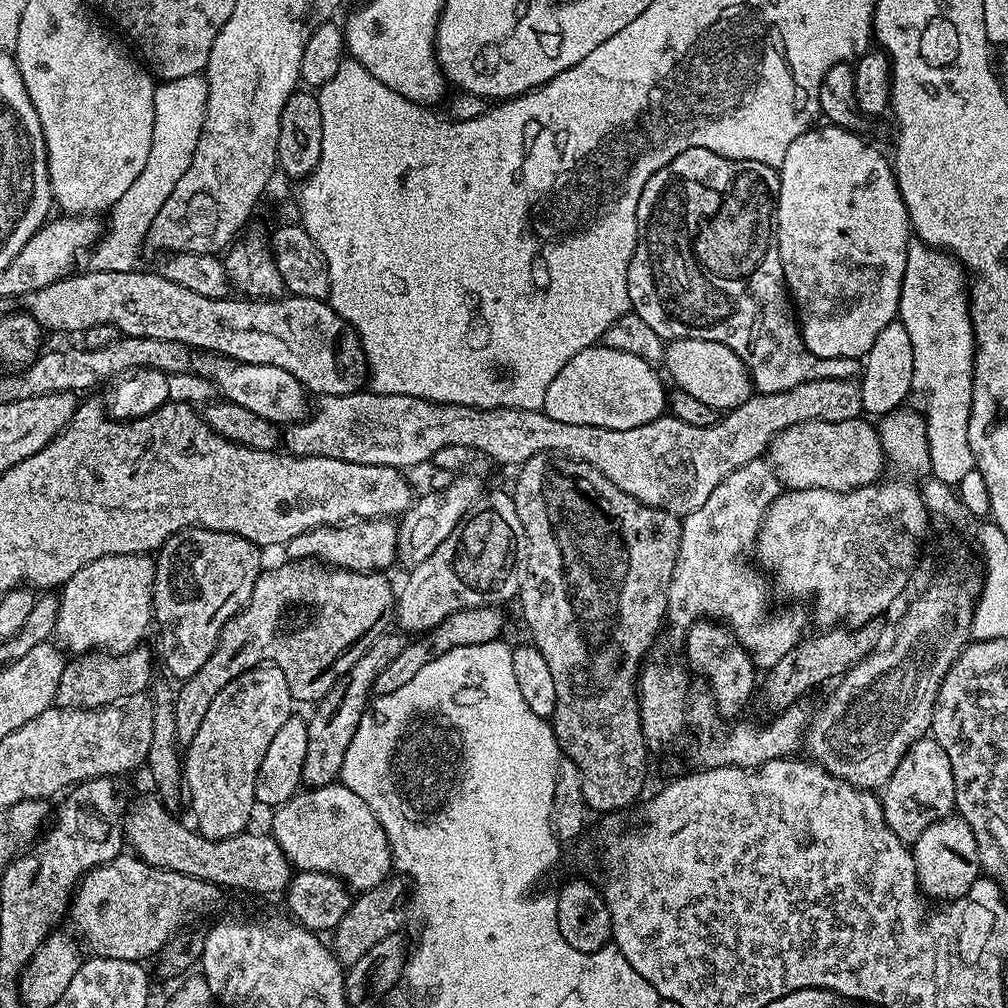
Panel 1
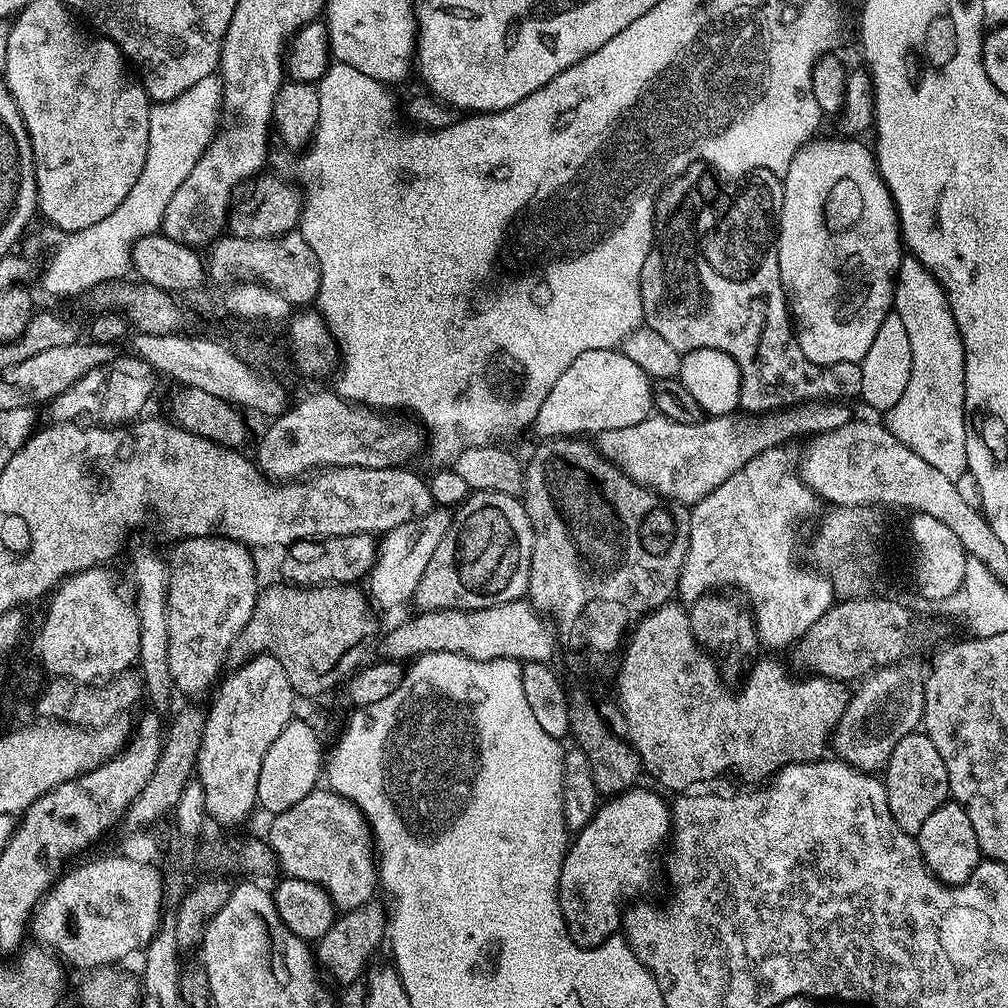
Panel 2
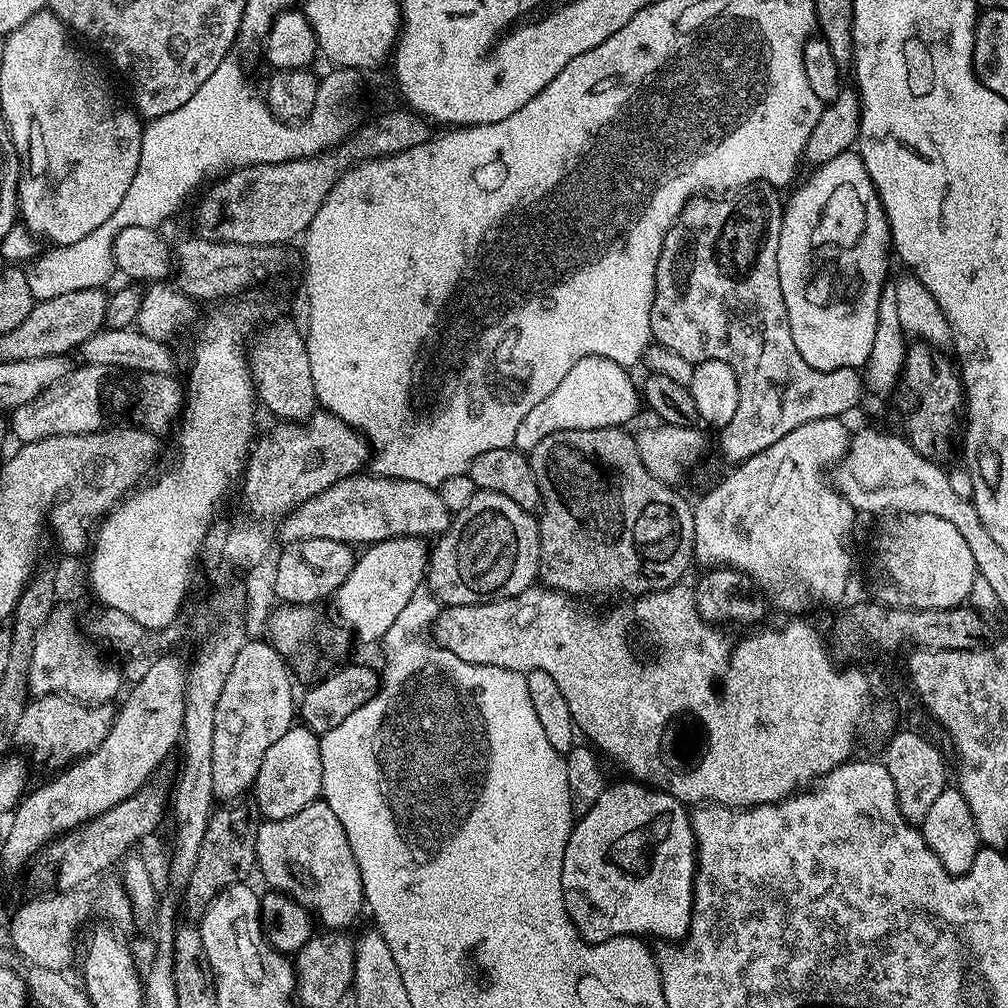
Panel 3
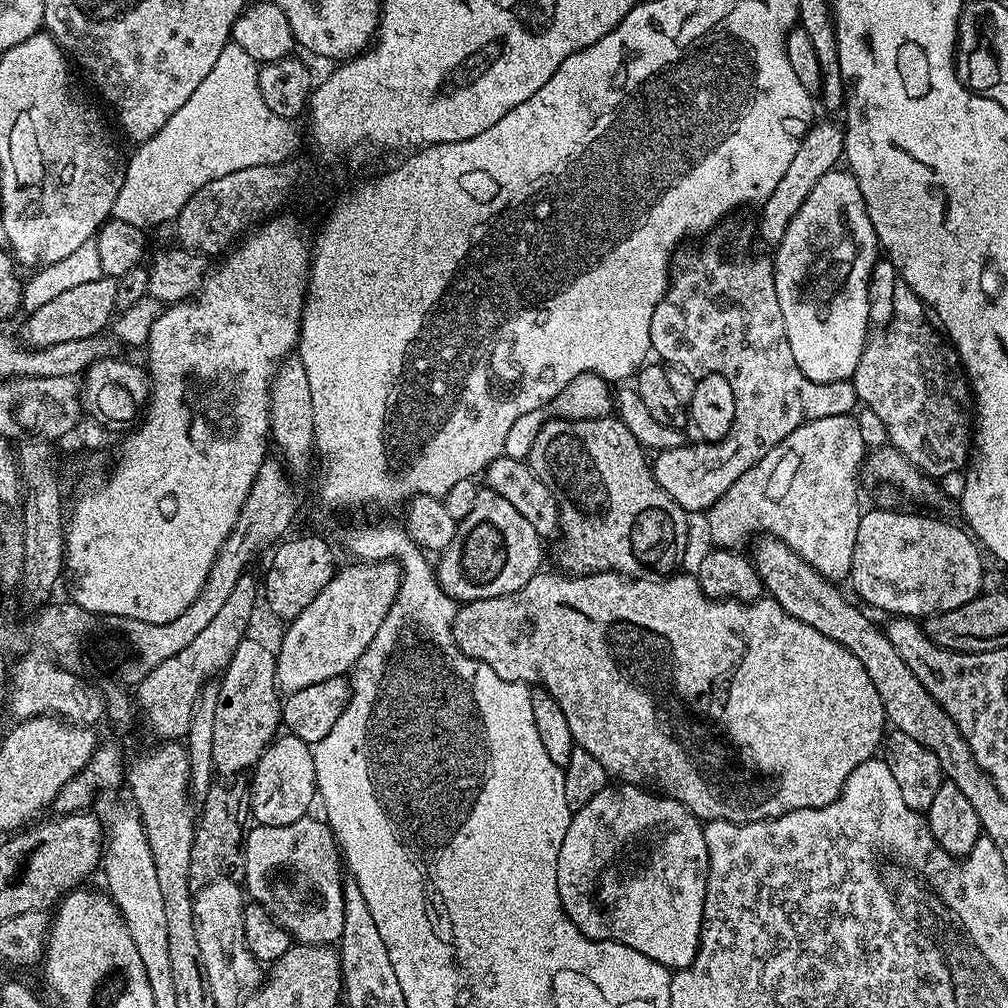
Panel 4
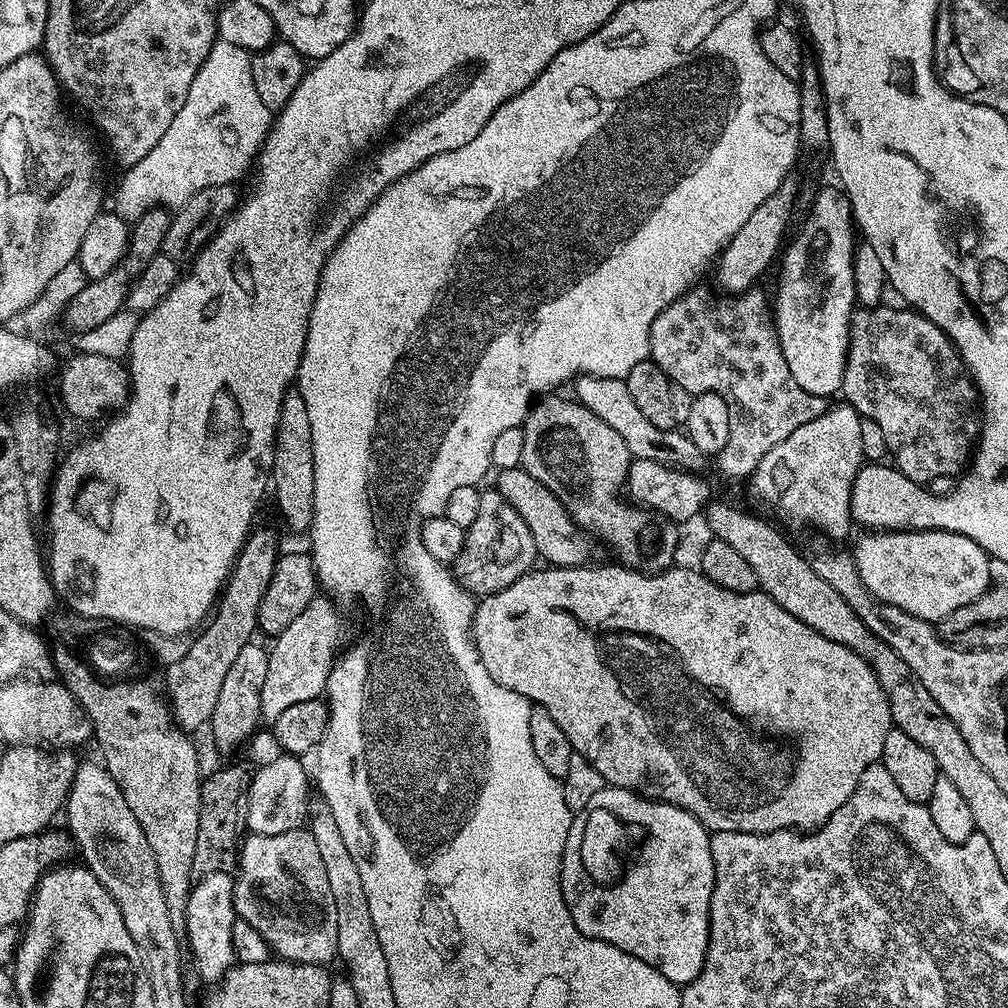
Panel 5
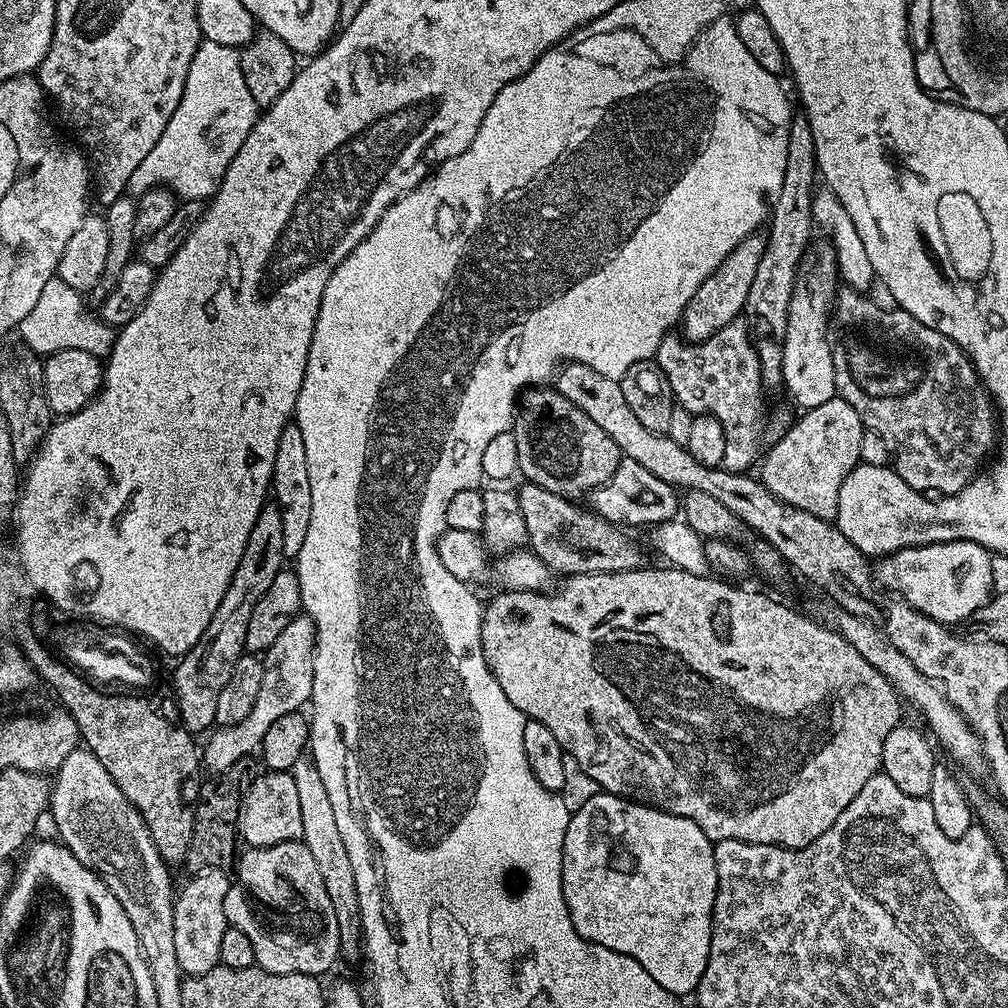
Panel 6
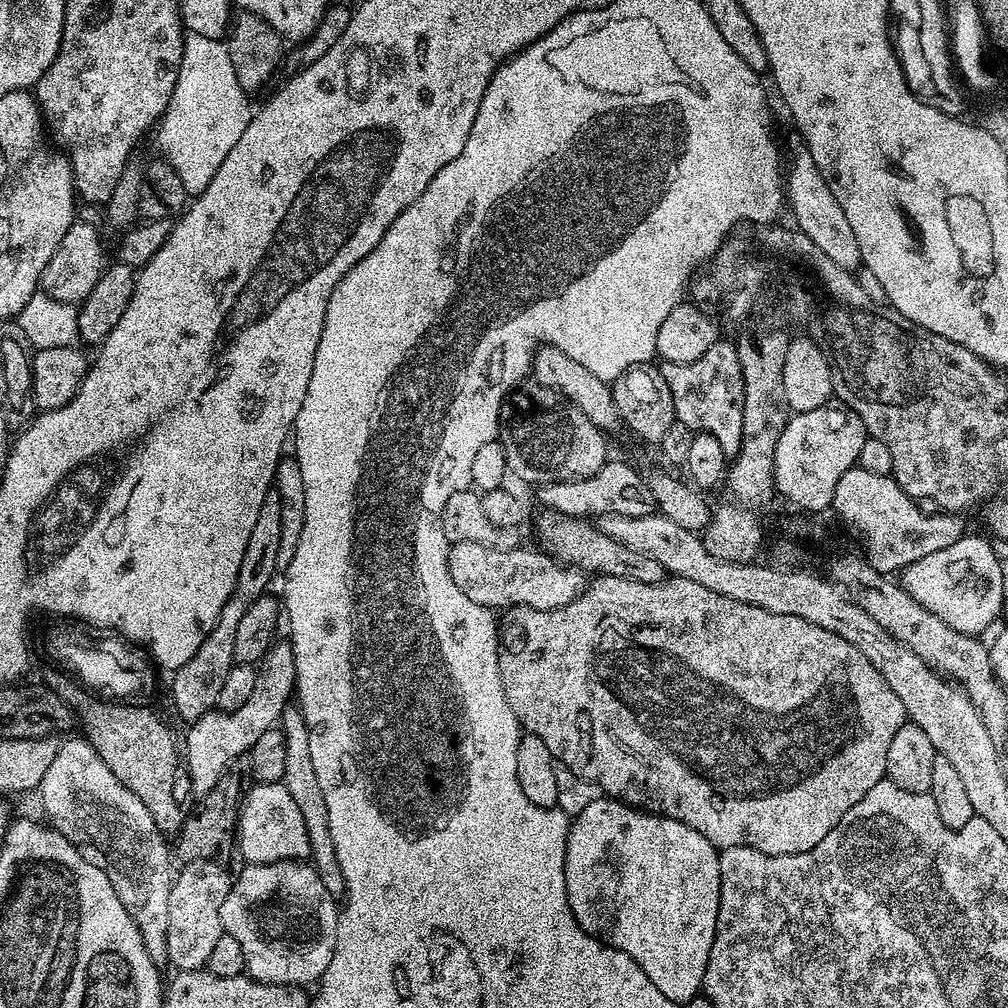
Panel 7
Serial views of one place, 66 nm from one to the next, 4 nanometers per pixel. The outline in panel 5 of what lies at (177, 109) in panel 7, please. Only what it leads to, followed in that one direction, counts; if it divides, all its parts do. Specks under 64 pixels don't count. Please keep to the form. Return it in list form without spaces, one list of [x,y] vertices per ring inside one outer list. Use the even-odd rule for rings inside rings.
[[[217,39],[190,86],[190,94],[182,110],[178,110],[178,118],[170,122],[170,130],[166,130],[158,144],[140,162],[128,166],[123,173],[125,176],[116,188],[116,215],[129,222],[135,222],[157,206],[168,210],[180,208],[203,188],[223,184],[235,185],[236,179],[247,168],[249,171],[254,157],[263,148],[273,123],[273,109],[268,108],[266,102],[258,98],[258,90],[254,90],[252,56],[242,46],[234,46],[234,42]]]

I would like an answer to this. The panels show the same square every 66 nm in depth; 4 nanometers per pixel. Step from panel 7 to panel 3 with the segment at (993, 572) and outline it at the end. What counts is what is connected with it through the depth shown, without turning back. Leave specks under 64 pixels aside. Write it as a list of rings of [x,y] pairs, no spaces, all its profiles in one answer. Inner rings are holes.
[[[909,512],[884,514],[879,520],[876,541],[872,544],[876,551],[876,557],[872,560],[872,568],[876,571],[876,577],[872,580],[875,603],[885,604],[887,608],[958,608],[971,597],[978,579],[974,557],[970,555],[961,532],[952,523],[934,514]]]

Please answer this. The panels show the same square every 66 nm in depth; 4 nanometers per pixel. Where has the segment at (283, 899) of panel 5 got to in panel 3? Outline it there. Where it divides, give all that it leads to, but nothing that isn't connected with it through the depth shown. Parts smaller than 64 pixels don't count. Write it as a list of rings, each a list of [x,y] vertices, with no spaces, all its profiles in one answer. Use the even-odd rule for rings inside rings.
[[[317,802],[306,806],[306,810],[298,810],[290,818],[281,820],[264,820],[256,829],[256,863],[258,872],[264,875],[269,889],[283,893],[302,907],[309,909],[317,921],[324,923],[328,930],[348,930],[355,922],[360,908],[365,907],[364,887],[360,881],[360,871],[354,862],[354,854],[348,845],[346,830],[342,822],[338,822],[338,814],[330,810],[330,806]]]

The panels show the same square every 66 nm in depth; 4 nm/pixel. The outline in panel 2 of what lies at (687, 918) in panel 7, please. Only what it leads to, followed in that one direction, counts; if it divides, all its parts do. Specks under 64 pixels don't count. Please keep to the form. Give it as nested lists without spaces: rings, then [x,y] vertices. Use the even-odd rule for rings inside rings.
[[[637,786],[637,787],[634,787],[634,788],[627,788],[627,790],[626,790],[626,791],[625,791],[625,792],[620,792],[620,793],[618,793],[618,794],[617,794],[617,795],[616,795],[616,796],[609,796],[609,797],[607,797],[607,799],[605,799],[605,800],[604,800],[604,801],[603,801],[603,803],[601,803],[601,804],[600,804],[600,805],[599,805],[599,807],[597,807],[597,810],[596,810],[596,813],[595,813],[595,814],[593,814],[593,815],[592,815],[592,817],[591,817],[591,818],[590,818],[590,822],[589,822],[589,823],[588,823],[588,825],[587,825],[587,826],[586,826],[586,827],[584,827],[584,828],[583,828],[583,829],[582,829],[582,830],[581,830],[581,832],[578,832],[578,833],[575,833],[575,835],[573,835],[573,836],[572,836],[572,837],[571,837],[571,840],[570,840],[570,843],[569,843],[569,845],[568,845],[568,850],[567,850],[567,852],[565,852],[565,853],[564,853],[564,861],[563,861],[563,862],[562,862],[562,866],[561,866],[561,867],[560,867],[560,909],[561,909],[561,910],[562,910],[562,914],[563,914],[563,915],[564,915],[564,921],[565,921],[565,922],[566,922],[566,926],[567,926],[567,927],[568,927],[568,937],[569,937],[569,938],[570,938],[570,939],[571,939],[571,940],[573,940],[573,941],[574,941],[574,942],[575,942],[575,944],[577,944],[577,946],[578,946],[578,947],[580,947],[580,948],[597,948],[597,946],[599,946],[599,944],[600,944],[600,943],[601,943],[601,942],[603,942],[603,941],[604,941],[604,940],[611,940],[611,939],[612,939],[612,937],[613,937],[613,936],[615,936],[615,935],[617,935],[617,933],[619,933],[619,932],[620,932],[620,931],[621,931],[621,928],[622,928],[622,909],[623,909],[623,908],[624,908],[624,907],[625,907],[625,904],[624,904],[624,900],[628,900],[628,899],[629,899],[629,900],[628,900],[628,901],[631,901],[631,900],[632,900],[632,899],[633,899],[633,897],[632,897],[632,898],[631,898],[631,896],[632,896],[632,895],[634,895],[634,894],[635,894],[635,892],[636,892],[636,888],[637,888],[637,890],[638,890],[638,891],[640,891],[640,892],[644,892],[644,891],[646,891],[646,890],[647,890],[647,888],[648,888],[648,887],[650,887],[650,886],[651,886],[651,884],[652,884],[652,879],[654,879],[654,878],[655,878],[655,876],[656,876],[656,859],[658,859],[658,858],[659,858],[659,856],[660,856],[660,847],[662,847],[662,846],[663,846],[663,844],[664,844],[664,847],[665,847],[665,845],[667,845],[667,844],[668,844],[668,843],[669,843],[669,840],[670,840],[670,837],[671,837],[671,835],[672,835],[672,810],[671,810],[671,807],[670,807],[670,804],[669,804],[669,801],[667,801],[667,802],[666,802],[666,801],[664,801],[664,800],[663,800],[663,798],[662,798],[662,797],[660,797],[660,796],[659,796],[659,794],[660,794],[660,795],[661,795],[661,793],[660,793],[660,792],[659,792],[659,791],[656,791],[656,792],[647,792],[647,790],[646,790],[646,789],[644,789],[644,788],[643,788],[643,786]],[[627,864],[629,864],[629,866],[630,866],[630,867],[632,867],[632,868],[633,868],[633,872],[632,872],[632,876],[633,876],[633,878],[634,878],[634,879],[636,879],[636,888],[635,888],[635,886],[634,886],[634,885],[632,885],[632,880],[631,880],[631,878],[630,878],[630,877],[628,877],[628,872],[627,872],[627,870],[626,870],[626,869],[624,869],[624,867],[626,867],[626,866],[627,866]]]

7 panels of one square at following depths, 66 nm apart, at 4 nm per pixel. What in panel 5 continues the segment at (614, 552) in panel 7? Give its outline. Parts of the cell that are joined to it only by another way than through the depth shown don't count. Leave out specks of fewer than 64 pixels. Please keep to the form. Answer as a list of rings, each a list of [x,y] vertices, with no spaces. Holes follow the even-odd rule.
[[[519,466],[501,468],[498,475],[500,477],[494,484],[495,491],[500,492],[502,498],[506,498],[506,502],[510,502],[510,506],[514,506],[514,510],[518,510],[518,514],[522,514],[522,522],[526,522],[526,526],[530,526],[530,534],[534,534],[536,555],[541,561],[544,560],[544,562],[557,568],[582,568],[591,565],[597,559],[597,557],[595,558],[597,541],[592,533],[581,530],[574,523],[572,515],[565,510],[560,499],[549,488],[542,486],[542,482],[538,482],[538,478],[532,477],[527,470]]]

